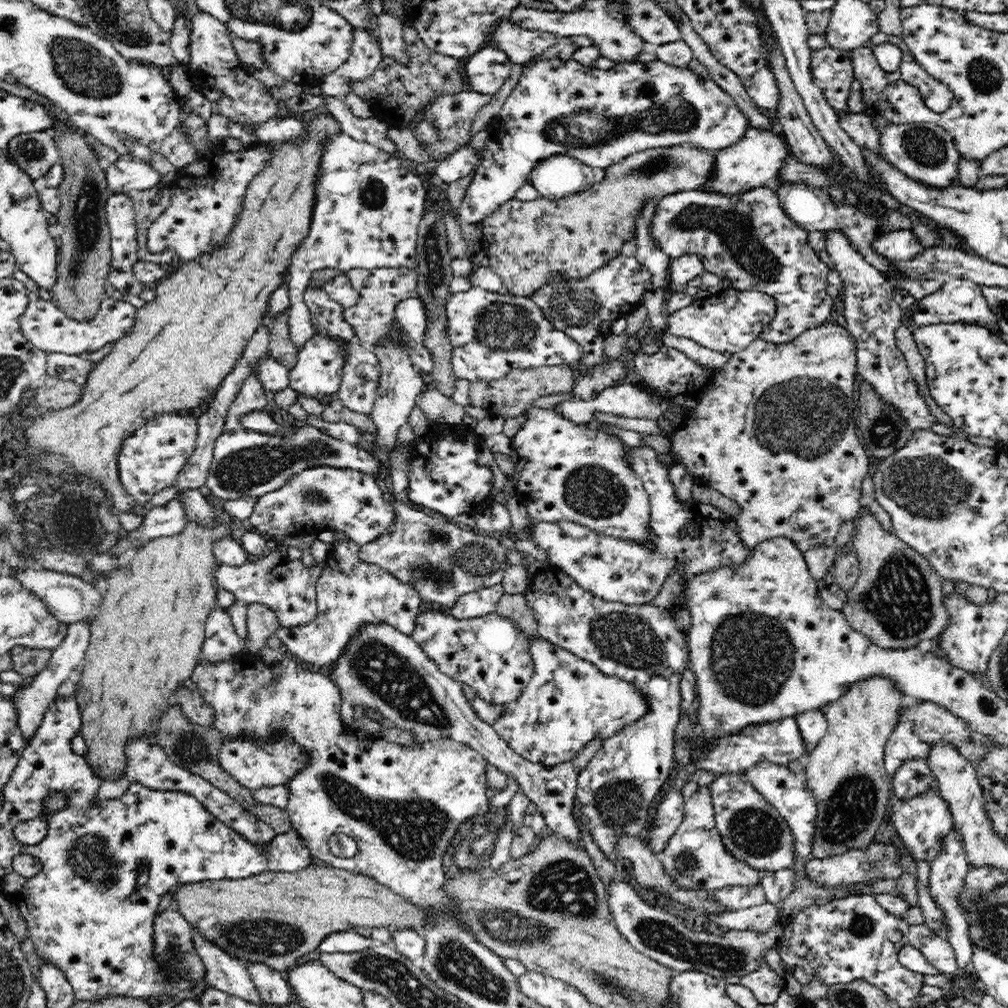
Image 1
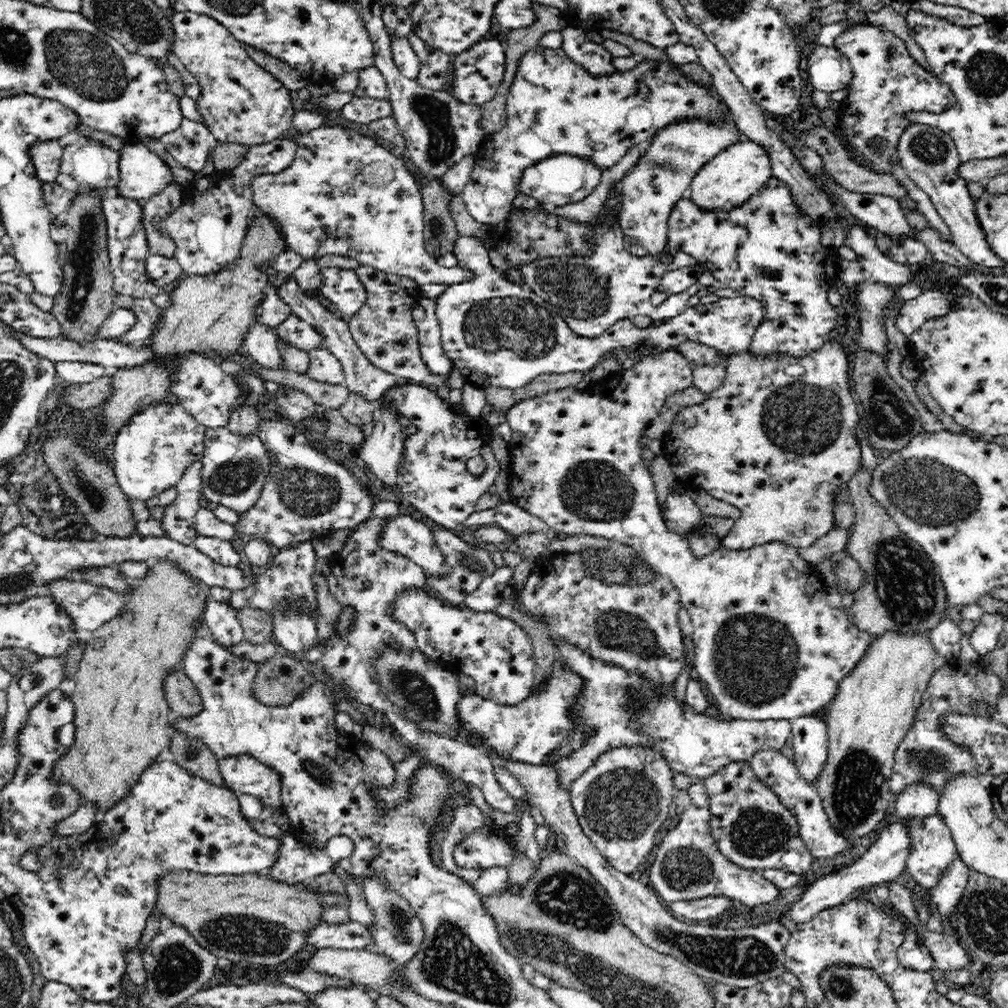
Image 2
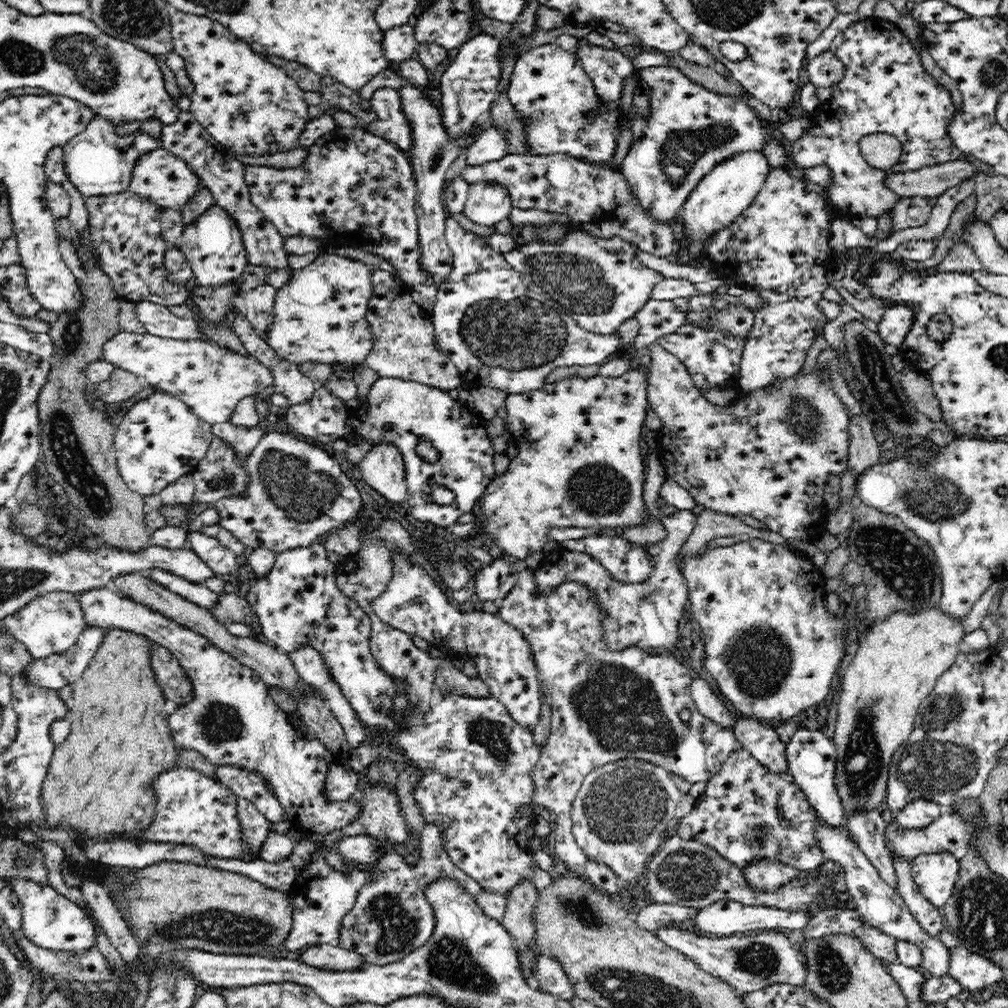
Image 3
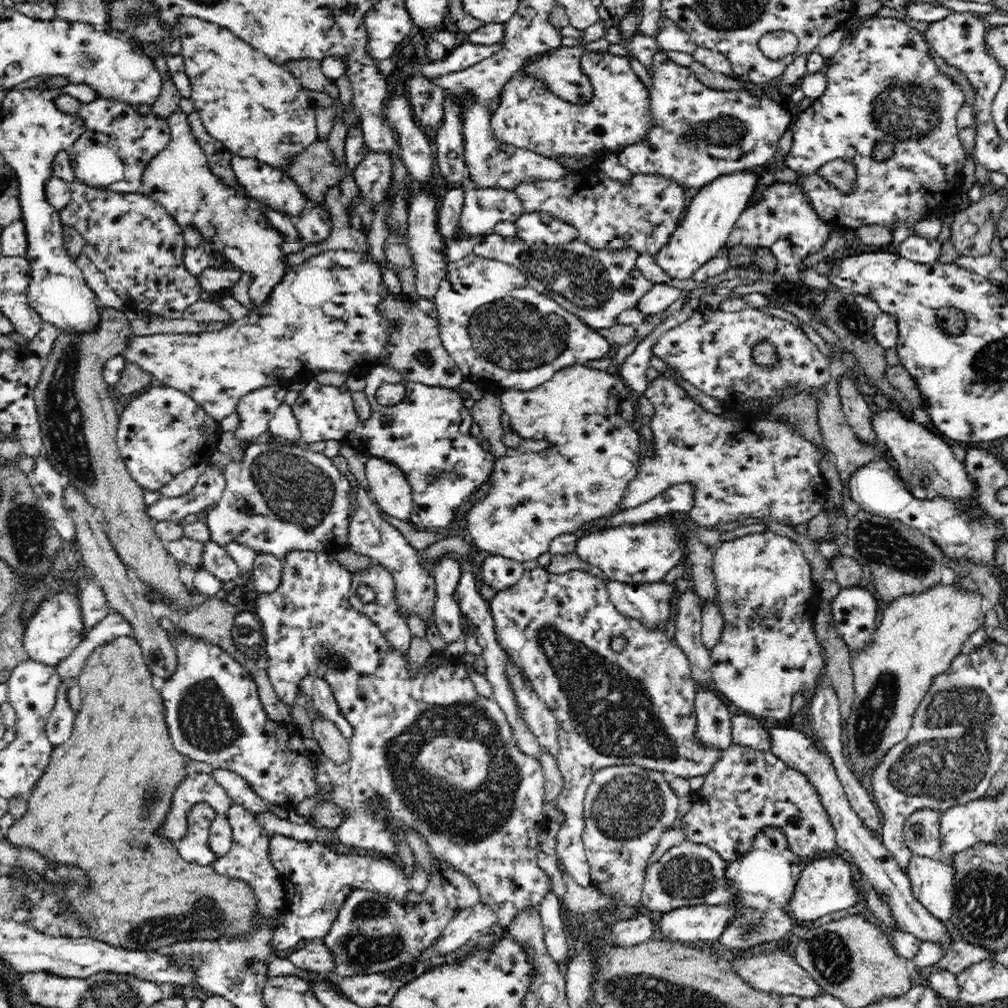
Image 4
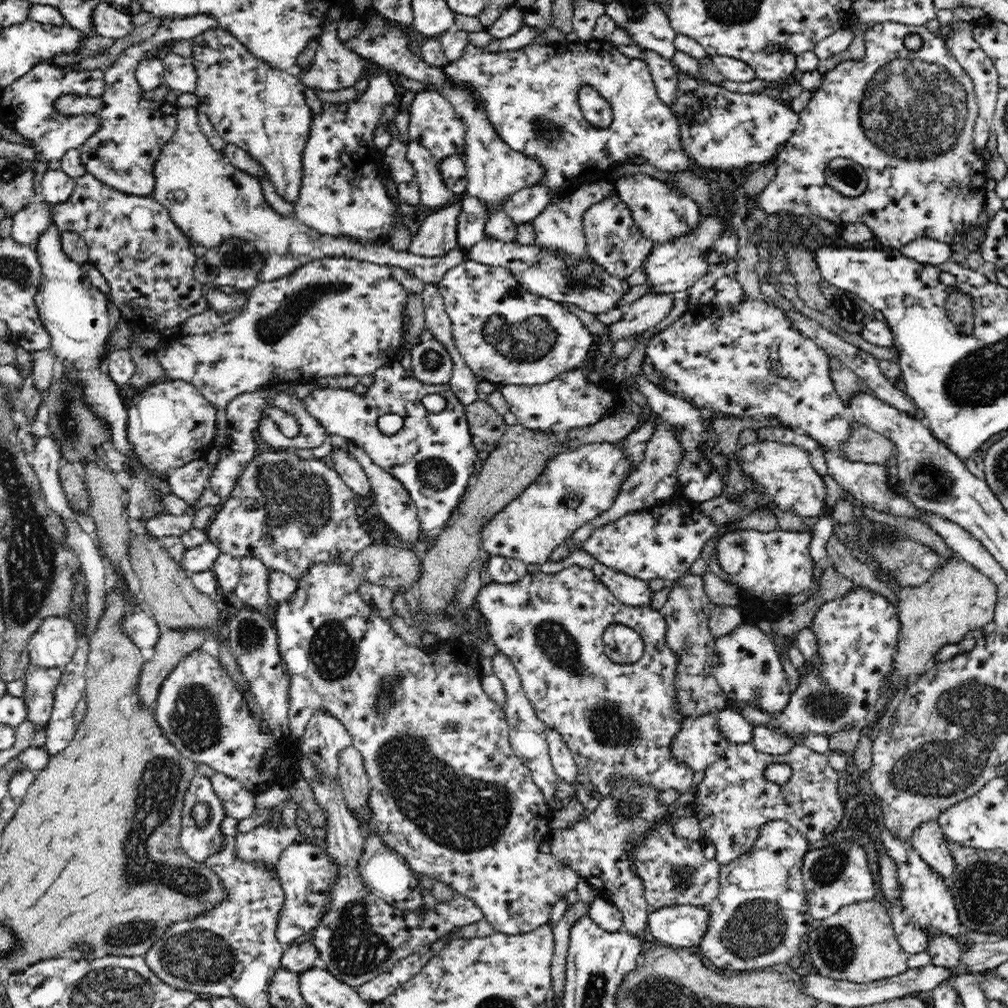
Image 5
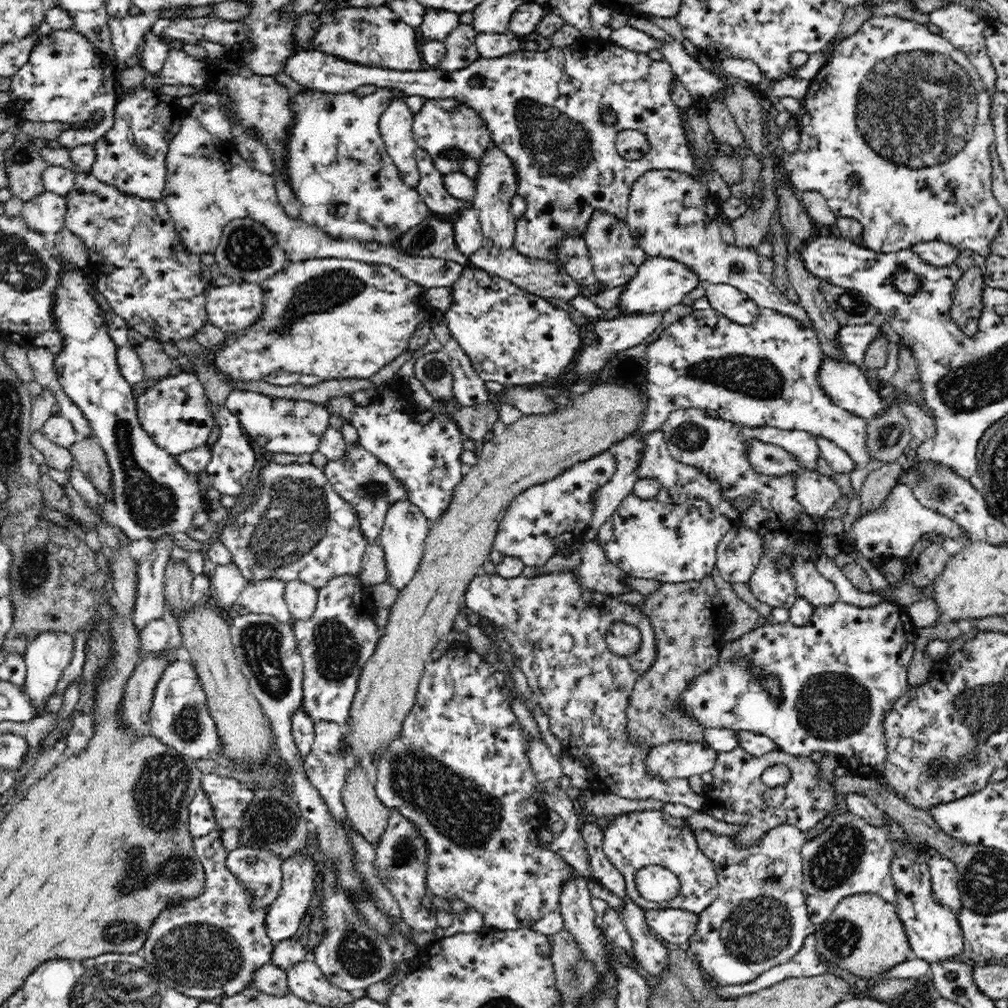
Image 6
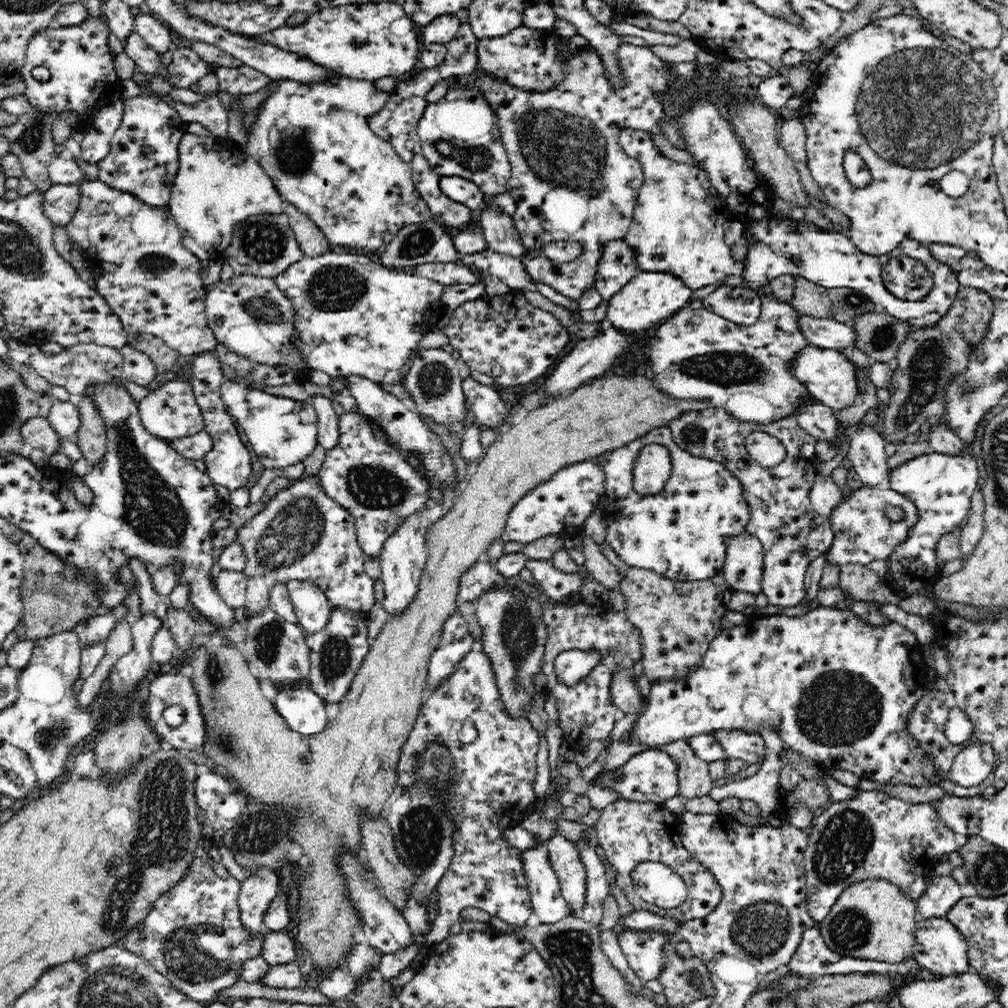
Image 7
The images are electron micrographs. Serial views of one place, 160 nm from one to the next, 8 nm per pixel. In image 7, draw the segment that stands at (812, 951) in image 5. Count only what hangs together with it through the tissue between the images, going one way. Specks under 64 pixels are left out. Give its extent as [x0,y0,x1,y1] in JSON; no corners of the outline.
[818,878,917,963]

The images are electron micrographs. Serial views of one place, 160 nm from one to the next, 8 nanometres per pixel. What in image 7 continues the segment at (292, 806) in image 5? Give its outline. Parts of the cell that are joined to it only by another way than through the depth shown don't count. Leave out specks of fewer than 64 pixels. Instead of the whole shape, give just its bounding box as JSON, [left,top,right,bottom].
[238,868,280,932]

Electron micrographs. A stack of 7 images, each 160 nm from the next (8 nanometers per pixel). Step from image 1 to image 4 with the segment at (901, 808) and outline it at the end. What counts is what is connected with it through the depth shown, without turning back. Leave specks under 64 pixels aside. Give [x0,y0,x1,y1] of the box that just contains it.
[908,856,954,923]

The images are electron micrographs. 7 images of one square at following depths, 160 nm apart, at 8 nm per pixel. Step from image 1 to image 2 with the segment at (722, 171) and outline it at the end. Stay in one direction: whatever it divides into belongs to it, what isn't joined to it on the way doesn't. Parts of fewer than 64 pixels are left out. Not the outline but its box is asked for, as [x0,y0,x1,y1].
[687,138,772,212]

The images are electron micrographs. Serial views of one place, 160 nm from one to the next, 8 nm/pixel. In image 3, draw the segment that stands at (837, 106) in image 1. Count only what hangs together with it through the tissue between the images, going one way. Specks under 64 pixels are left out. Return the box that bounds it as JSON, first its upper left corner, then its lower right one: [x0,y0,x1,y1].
[806,50,845,88]

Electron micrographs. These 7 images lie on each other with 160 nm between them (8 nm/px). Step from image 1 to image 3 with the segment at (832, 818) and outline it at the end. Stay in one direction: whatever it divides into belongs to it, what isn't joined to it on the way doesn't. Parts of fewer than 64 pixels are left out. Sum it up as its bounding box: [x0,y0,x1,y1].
[833,607,965,811]

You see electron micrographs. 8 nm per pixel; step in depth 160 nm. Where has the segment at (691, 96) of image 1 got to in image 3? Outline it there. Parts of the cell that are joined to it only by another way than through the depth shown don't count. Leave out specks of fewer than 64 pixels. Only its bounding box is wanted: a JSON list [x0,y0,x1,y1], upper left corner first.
[462,44,618,227]

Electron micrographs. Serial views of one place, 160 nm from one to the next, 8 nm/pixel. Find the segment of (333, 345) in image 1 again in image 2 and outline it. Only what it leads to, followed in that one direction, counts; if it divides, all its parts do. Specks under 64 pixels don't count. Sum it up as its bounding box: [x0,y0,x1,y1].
[305,346,345,385]

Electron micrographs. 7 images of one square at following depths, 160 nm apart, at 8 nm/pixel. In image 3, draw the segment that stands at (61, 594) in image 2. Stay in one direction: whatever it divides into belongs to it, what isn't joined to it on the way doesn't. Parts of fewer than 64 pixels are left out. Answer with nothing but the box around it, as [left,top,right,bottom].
[77,588,362,835]

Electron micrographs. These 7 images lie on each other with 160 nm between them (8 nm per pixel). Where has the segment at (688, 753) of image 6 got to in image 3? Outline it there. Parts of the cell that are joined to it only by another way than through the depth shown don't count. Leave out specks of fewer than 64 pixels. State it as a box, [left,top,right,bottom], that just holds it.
[691,674,736,728]

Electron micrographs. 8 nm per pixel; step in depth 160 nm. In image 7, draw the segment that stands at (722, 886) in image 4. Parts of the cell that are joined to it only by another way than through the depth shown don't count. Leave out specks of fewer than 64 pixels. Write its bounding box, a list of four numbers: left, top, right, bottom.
[595,799,723,924]

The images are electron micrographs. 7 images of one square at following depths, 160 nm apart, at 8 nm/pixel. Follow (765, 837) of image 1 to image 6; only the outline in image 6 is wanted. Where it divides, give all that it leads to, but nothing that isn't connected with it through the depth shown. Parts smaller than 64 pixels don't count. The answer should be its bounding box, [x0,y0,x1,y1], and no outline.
[701,746,836,848]

